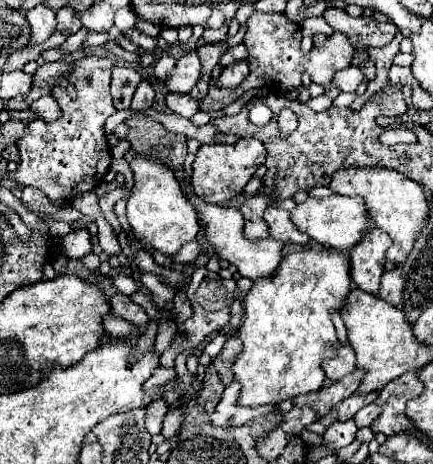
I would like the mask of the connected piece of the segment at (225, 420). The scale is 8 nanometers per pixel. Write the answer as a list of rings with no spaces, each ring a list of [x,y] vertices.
[[[233,381],[231,385],[225,387],[223,397],[217,405],[217,409],[213,411],[211,417],[211,425],[219,425],[219,427],[239,427],[255,417],[267,415],[273,411],[273,405],[261,405],[261,407],[239,407],[237,405],[237,397],[239,397],[239,389],[241,385],[237,381]]]

